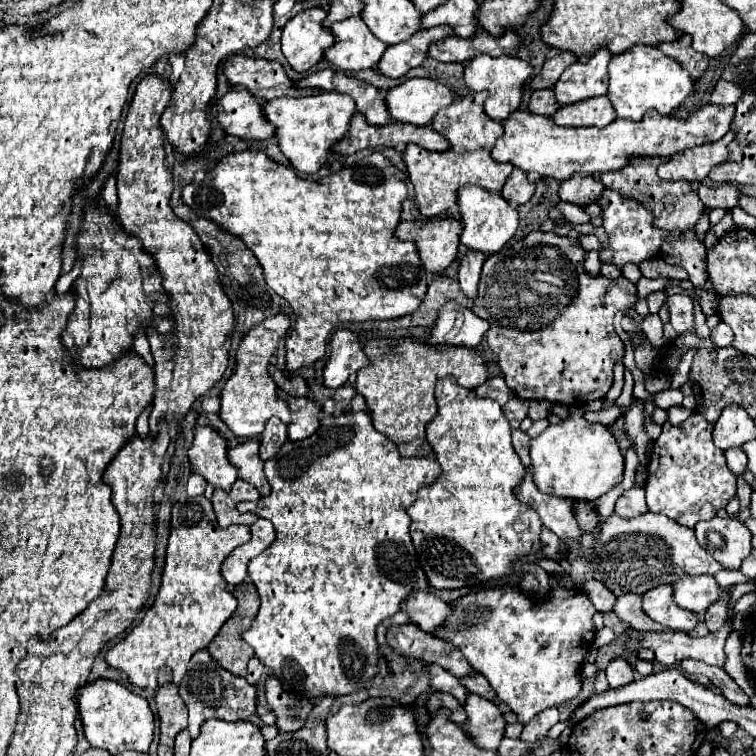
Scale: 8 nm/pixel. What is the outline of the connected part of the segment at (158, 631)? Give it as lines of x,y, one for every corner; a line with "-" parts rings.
206,496
176,502
172,506
172,528
160,592
140,624
106,652
106,662
116,670
126,672
130,682
140,688
158,688
156,678
164,664
172,668
174,684
180,684
192,654
206,648
236,610
236,600
226,590
228,584
222,580
220,564
230,550
248,540
248,526
218,526
212,504

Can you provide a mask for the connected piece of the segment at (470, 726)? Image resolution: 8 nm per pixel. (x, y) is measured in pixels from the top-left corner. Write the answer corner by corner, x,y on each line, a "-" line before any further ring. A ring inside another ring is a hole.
468,694
464,710
468,720
462,724
462,730
468,734
474,746
496,750
500,740
504,738
504,726
506,726
498,706
482,696

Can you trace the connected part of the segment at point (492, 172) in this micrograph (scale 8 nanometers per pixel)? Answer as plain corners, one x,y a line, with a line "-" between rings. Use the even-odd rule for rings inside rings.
486,92
468,94
464,98
454,100
450,106
442,108
434,116
430,126
450,142
450,148
446,152
430,152
414,144
406,146
402,160
408,168
410,182
414,184
414,194
416,194
414,200
422,216
432,218
454,206
456,204
454,192
458,192
458,188
466,184
474,184
490,192
500,192
502,184
506,182
506,176
510,176
514,168
512,164
498,164
490,158
490,148
494,146
496,138
502,136
502,124
494,122
484,114
482,110
484,100
486,100

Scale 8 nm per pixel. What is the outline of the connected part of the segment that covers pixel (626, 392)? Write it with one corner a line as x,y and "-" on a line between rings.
626,368
624,370
624,390
622,390
622,394
618,396
618,400
616,400
616,406
620,406
620,408
624,408
624,412
628,412
630,410
630,404
632,404
632,386
634,386
634,382
632,382
632,374
630,374
630,370

